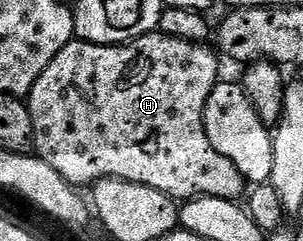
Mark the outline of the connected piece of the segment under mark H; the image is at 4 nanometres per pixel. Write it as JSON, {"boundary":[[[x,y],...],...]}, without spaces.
{"boundary":[[[160,30],[150,32],[146,36],[124,44],[99,45],[74,39],[73,43],[68,44],[53,59],[51,66],[47,66],[47,70],[43,70],[43,74],[39,74],[39,82],[35,82],[35,86],[29,91],[27,103],[33,127],[32,151],[43,162],[47,162],[47,166],[51,166],[51,170],[55,170],[68,184],[74,186],[82,186],[81,184],[92,186],[98,180],[115,178],[116,180],[135,182],[139,186],[151,186],[151,190],[159,190],[178,202],[194,200],[197,196],[240,201],[247,192],[246,180],[241,177],[239,170],[235,170],[235,166],[231,162],[227,162],[227,158],[223,158],[223,154],[219,154],[213,149],[205,133],[205,107],[207,106],[207,98],[211,98],[211,90],[219,82],[220,76],[217,75],[221,72],[220,63],[222,64],[222,61],[212,47],[192,44],[174,36],[164,36]]]}

